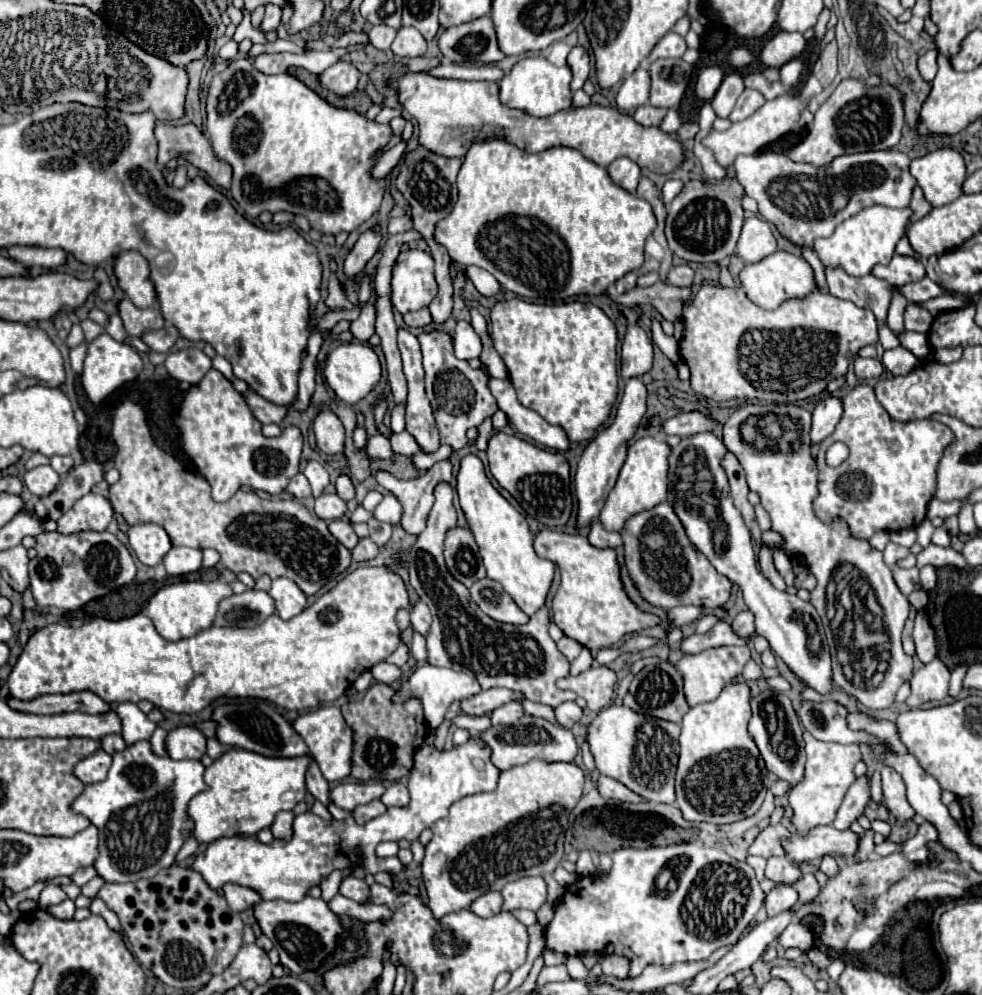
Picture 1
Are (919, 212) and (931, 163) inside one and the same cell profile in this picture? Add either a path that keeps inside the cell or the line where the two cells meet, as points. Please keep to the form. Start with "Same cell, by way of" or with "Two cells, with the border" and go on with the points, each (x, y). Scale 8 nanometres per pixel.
Two cells, with the border (917, 185), (920, 186), (920, 188), (922, 188), (926, 200), (928, 200), (928, 202), (930, 202), (930, 204), (933, 207)

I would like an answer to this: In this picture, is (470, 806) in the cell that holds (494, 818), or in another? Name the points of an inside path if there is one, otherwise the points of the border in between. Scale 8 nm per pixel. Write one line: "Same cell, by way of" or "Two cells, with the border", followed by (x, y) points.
Same cell, by way of (473, 814)

